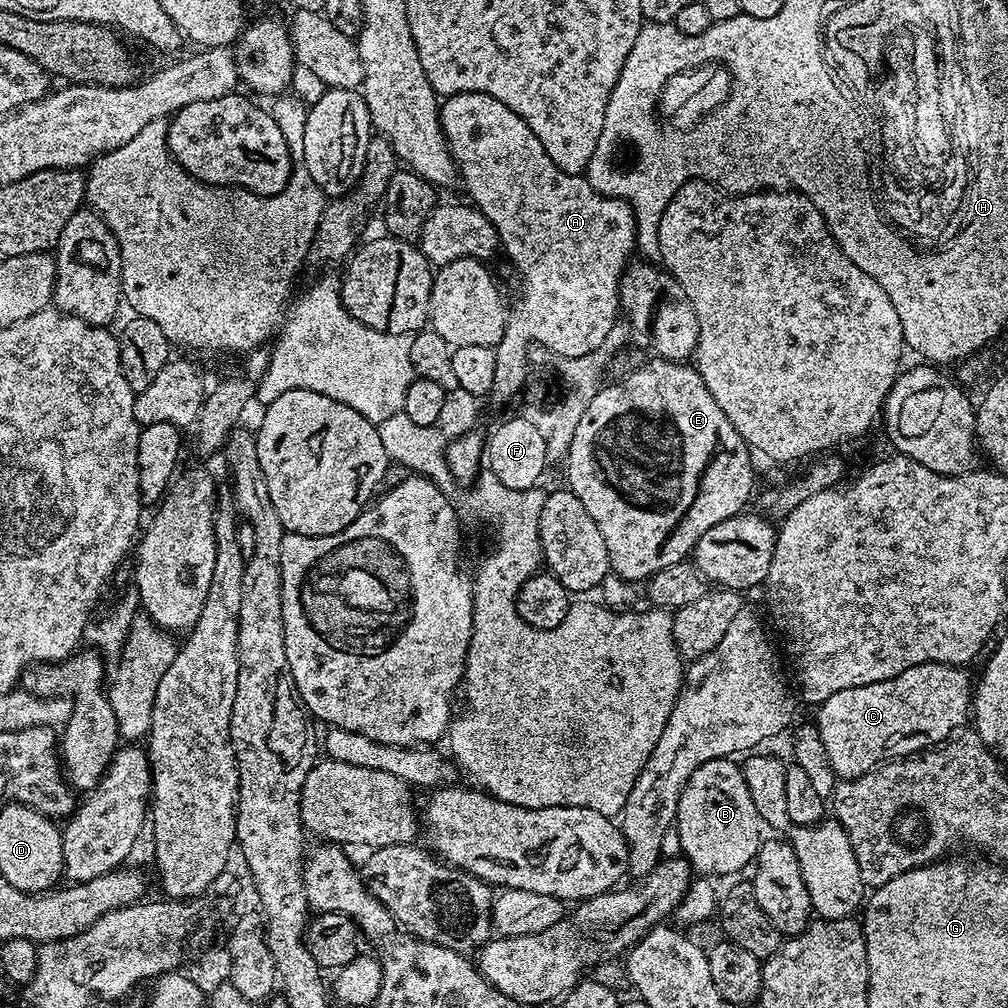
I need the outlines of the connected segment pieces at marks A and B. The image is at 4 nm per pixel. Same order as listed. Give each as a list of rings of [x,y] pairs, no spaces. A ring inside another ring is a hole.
[[[463,92],[447,97],[440,104],[440,128],[444,131],[444,141],[448,144],[448,151],[452,153],[452,158],[458,165],[458,176],[462,184],[464,180],[464,188],[469,196],[467,199],[479,208],[480,213],[496,228],[502,252],[512,259],[512,264],[516,267],[517,274],[520,275],[520,292],[524,296],[518,297],[514,302],[511,301],[506,334],[502,343],[496,346],[496,351],[510,352],[512,356],[516,356],[516,352],[528,352],[531,344],[541,344],[554,352],[564,353],[570,358],[578,358],[579,355],[598,349],[621,315],[620,276],[630,263],[628,255],[636,248],[636,219],[628,201],[618,200],[614,196],[603,196],[601,192],[592,189],[583,175],[571,176],[558,166],[554,166],[546,150],[542,150],[542,142],[538,142],[534,130],[530,130],[528,123],[518,114],[514,114],[510,106],[502,106],[502,102],[498,102],[498,98],[490,94]]]
[[[725,758],[698,766],[686,782],[678,802],[675,826],[681,838],[683,859],[691,864],[693,873],[708,878],[740,872],[747,864],[749,867],[762,843],[762,821],[758,810],[754,810],[754,798],[750,798],[744,769],[736,762]]]

